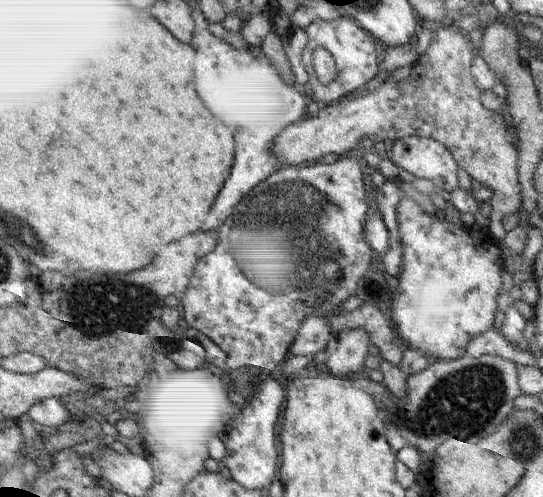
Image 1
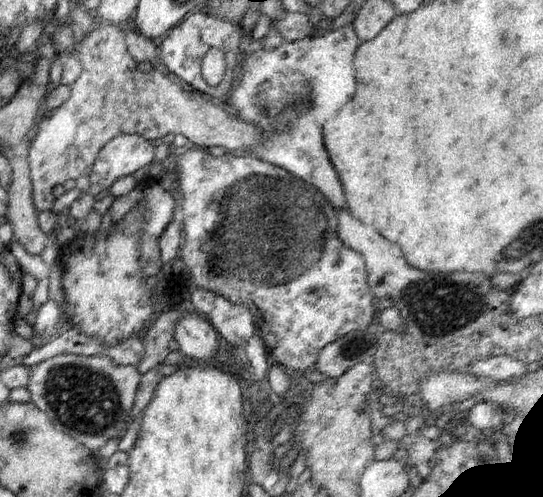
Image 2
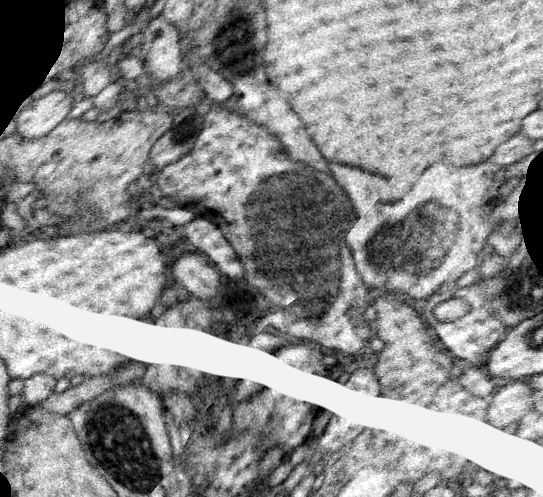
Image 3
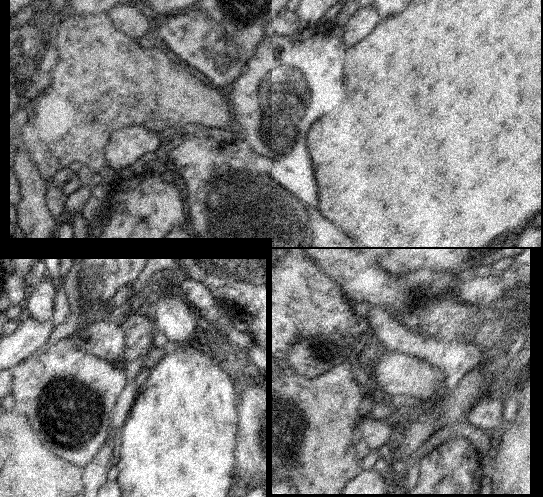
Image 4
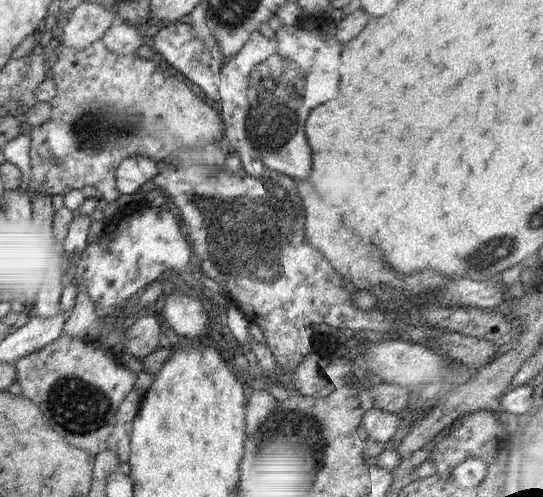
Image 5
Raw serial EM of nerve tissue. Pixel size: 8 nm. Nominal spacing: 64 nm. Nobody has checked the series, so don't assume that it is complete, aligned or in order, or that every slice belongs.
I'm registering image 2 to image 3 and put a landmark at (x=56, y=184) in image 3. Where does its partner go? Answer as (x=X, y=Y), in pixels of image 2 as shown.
(x=301, y=456)

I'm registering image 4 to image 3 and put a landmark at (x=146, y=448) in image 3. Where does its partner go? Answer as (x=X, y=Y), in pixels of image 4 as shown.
(x=84, y=388)

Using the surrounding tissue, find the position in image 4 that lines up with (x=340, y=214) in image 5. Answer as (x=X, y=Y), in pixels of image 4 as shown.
(x=341, y=234)

